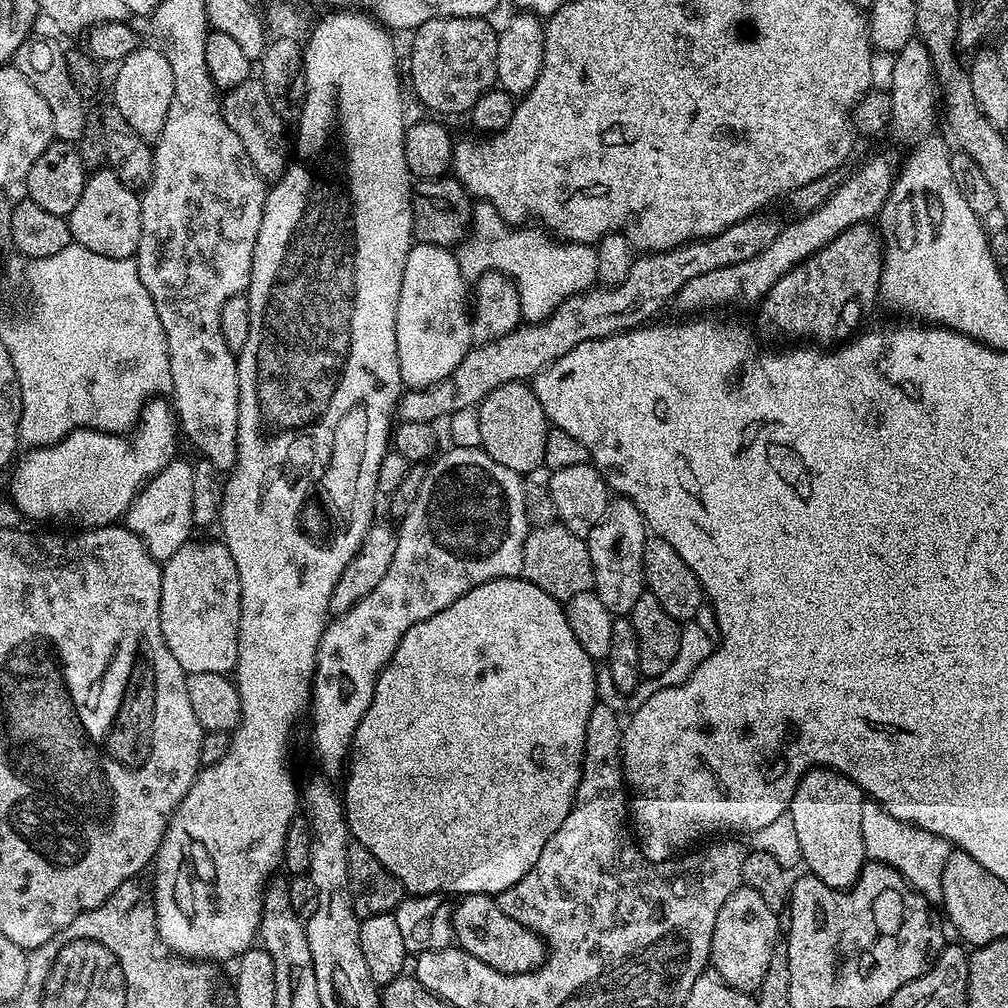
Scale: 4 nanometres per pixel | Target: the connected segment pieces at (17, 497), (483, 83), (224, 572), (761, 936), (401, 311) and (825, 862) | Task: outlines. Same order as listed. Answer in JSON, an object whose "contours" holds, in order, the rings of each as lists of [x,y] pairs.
{"contours":[[[[153,398],[145,404],[129,436],[99,432],[93,428],[74,430],[62,437],[57,444],[25,451],[25,456],[21,455],[15,461],[11,469],[12,485],[8,488],[9,494],[12,495],[11,503],[21,517],[29,516],[32,520],[57,520],[60,524],[80,524],[76,526],[84,530],[115,525],[119,521],[116,519],[119,516],[121,519],[127,513],[137,492],[170,461],[177,459],[176,434],[178,436],[178,417],[173,405],[164,398]]],[[[436,16],[413,31],[410,48],[410,78],[419,100],[428,109],[434,111],[431,113],[440,116],[469,113],[474,102],[495,85],[498,32],[490,23],[492,22],[485,17],[450,19]]],[[[190,538],[177,550],[169,560],[163,561],[162,567],[162,594],[160,595],[160,621],[162,622],[162,634],[166,638],[166,646],[170,646],[170,654],[178,658],[178,666],[182,666],[185,674],[190,672],[222,672],[231,673],[238,662],[238,622],[240,621],[240,583],[238,582],[238,566],[234,566],[234,558],[230,550],[219,539],[196,540]]],[[[741,886],[722,902],[722,910],[718,910],[718,922],[714,922],[714,938],[712,939],[711,971],[720,980],[749,994],[759,989],[762,978],[766,978],[766,966],[770,966],[770,954],[774,954],[774,946],[781,935],[778,930],[776,912],[766,906],[766,902],[758,895],[758,890]]],[[[413,243],[406,258],[406,270],[402,270],[402,290],[399,291],[395,318],[395,342],[398,346],[401,383],[413,391],[445,380],[473,347],[470,284],[464,279],[462,270],[458,270],[455,251],[433,244]]],[[[810,768],[794,790],[790,815],[794,818],[794,831],[798,833],[798,846],[802,846],[800,855],[803,867],[811,875],[818,877],[831,888],[852,887],[860,876],[866,863],[864,843],[862,842],[862,806],[865,802],[864,791],[849,776],[841,776],[831,768]]]]}

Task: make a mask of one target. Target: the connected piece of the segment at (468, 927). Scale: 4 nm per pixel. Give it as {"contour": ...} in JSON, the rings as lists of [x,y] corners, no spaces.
{"contour":[[[470,894],[459,897],[460,905],[451,909],[452,931],[455,943],[464,952],[469,952],[478,962],[494,966],[502,974],[522,974],[539,968],[546,959],[546,945],[536,932],[531,932],[522,922],[514,922],[498,906],[496,896]]]}

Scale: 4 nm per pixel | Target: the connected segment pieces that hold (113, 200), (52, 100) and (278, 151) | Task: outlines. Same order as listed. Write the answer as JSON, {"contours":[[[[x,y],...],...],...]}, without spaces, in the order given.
{"contours":[[[[104,166],[85,179],[82,198],[78,198],[78,206],[74,206],[67,222],[72,227],[73,241],[86,246],[86,250],[106,258],[135,257],[140,237],[140,196],[122,186],[118,174]]],[[[33,34],[29,36],[22,46],[18,46],[14,67],[24,75],[42,94],[46,106],[50,106],[50,118],[54,118],[54,137],[58,140],[77,142],[82,138],[82,132],[85,130],[86,120],[90,116],[89,105],[78,94],[78,86],[70,79],[70,70],[68,69],[68,57],[65,49],[60,49],[60,44],[56,40],[47,40],[44,36]]],[[[249,78],[242,86],[227,89],[222,96],[224,120],[238,134],[242,146],[246,146],[246,154],[250,154],[250,162],[254,162],[254,170],[265,182],[275,182],[284,175],[290,159],[290,136],[284,133],[285,121],[274,110],[272,99],[266,94],[264,85],[259,79]]]]}

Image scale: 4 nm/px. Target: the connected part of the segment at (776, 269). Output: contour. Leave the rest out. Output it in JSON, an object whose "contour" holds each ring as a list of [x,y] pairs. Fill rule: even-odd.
{"contour":[[[876,156],[872,164],[864,164],[853,176],[841,179],[836,189],[826,198],[822,206],[812,212],[805,212],[799,217],[797,224],[781,227],[779,234],[766,250],[762,250],[754,258],[746,258],[746,262],[738,262],[734,266],[722,266],[722,270],[710,270],[710,274],[698,274],[698,278],[690,278],[686,286],[680,288],[676,295],[675,307],[680,307],[684,314],[700,314],[703,308],[716,308],[719,304],[728,304],[740,295],[746,299],[759,302],[796,264],[801,264],[818,250],[825,248],[838,234],[850,230],[850,226],[863,224],[879,217],[880,210],[892,189],[894,168],[891,168],[882,157]]]}

